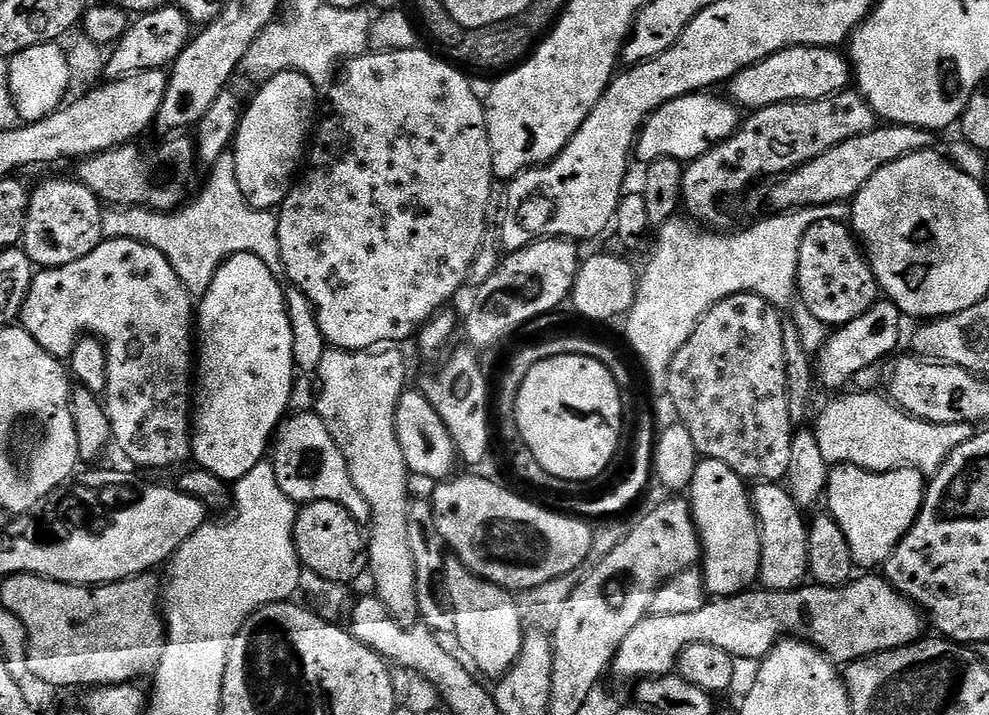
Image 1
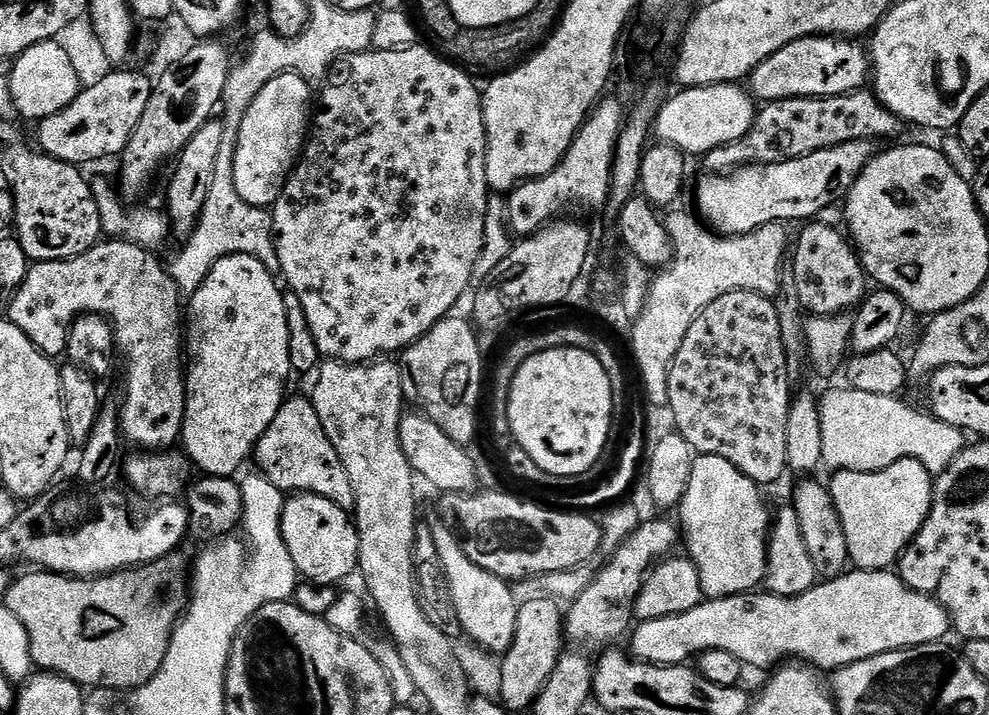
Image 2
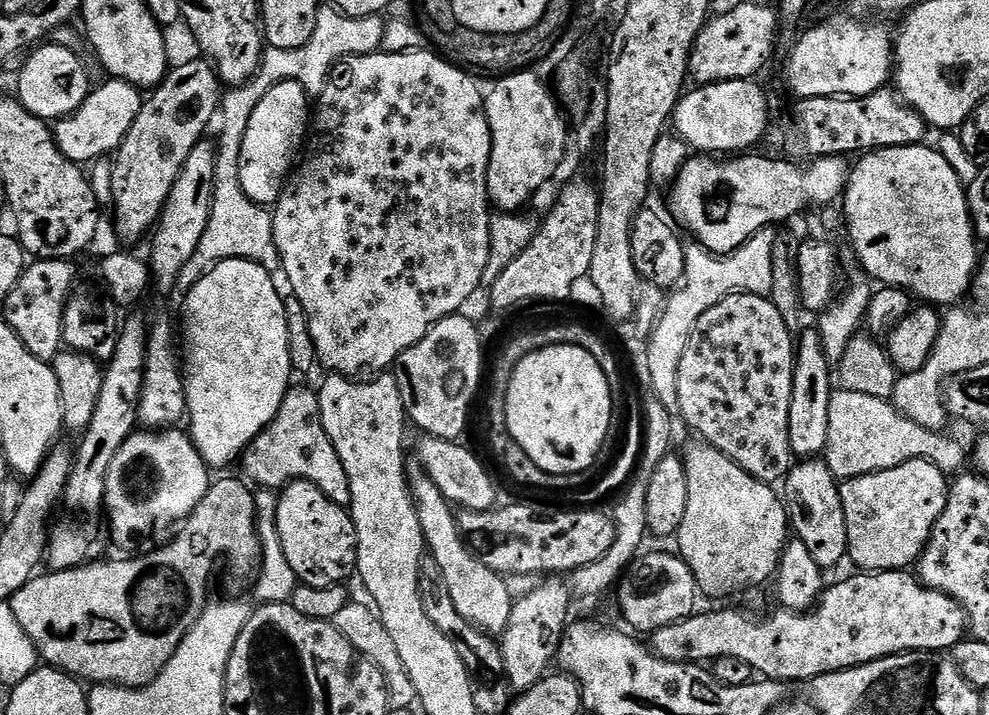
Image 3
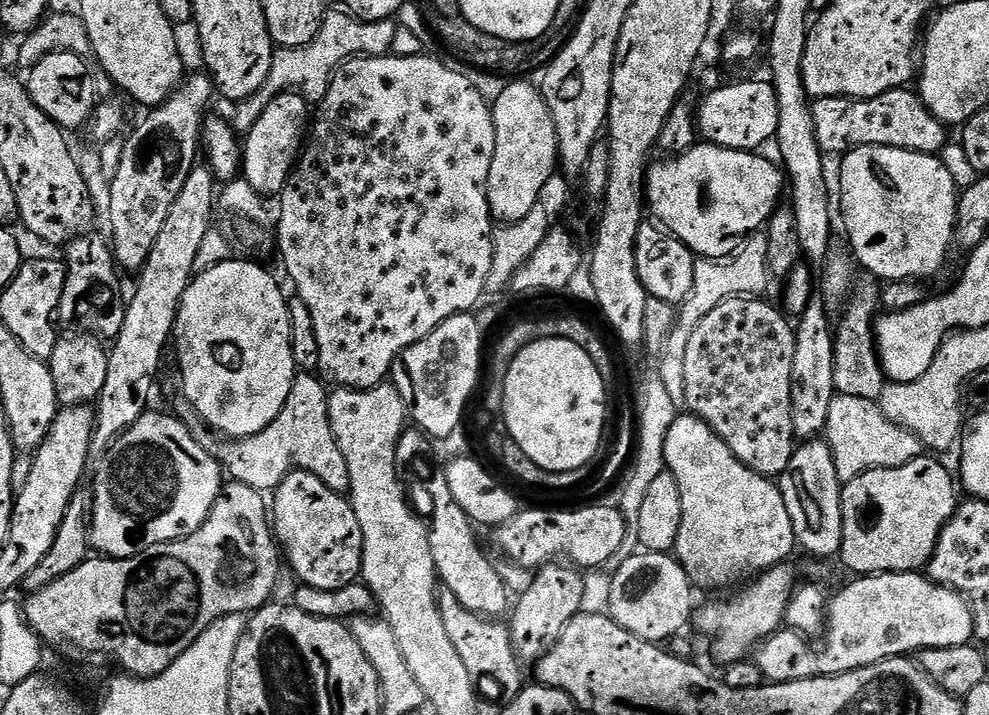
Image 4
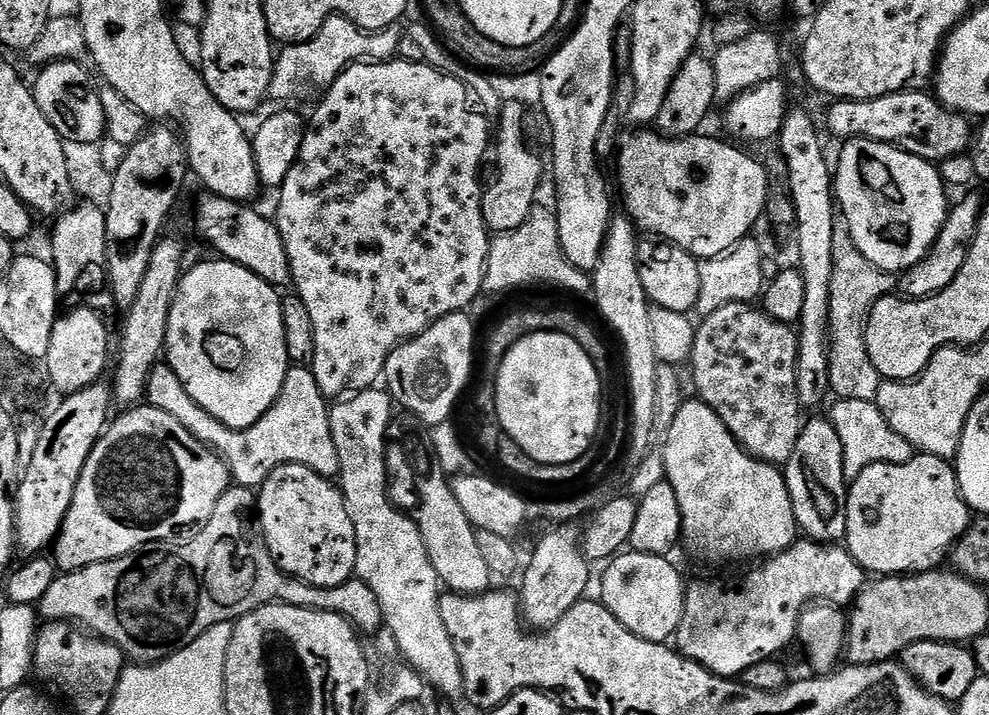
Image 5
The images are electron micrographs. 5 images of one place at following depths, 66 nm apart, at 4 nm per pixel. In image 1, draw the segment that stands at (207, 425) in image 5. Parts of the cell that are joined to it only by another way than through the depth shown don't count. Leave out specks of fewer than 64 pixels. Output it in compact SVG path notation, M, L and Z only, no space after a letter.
M300 410L292 415L276 429L270 448L270 463L274 466L274 478L282 494L297 506L334 502L345 508L361 526L367 525L372 518L370 506L366 506L366 498L358 494L358 486L354 486L354 478L350 478L346 458L342 458L338 442L330 438L326 422L322 422L322 418L312 410Z

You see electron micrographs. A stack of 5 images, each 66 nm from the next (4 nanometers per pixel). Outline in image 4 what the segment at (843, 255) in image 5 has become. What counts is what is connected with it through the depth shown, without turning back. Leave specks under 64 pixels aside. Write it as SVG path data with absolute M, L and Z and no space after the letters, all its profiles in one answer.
M868 274L863 277L857 279L848 308L840 322L837 321L834 330L834 384L839 395L879 401L881 392L888 383L887 377L881 370L875 337L876 310L879 311L880 308L882 288L874 276Z

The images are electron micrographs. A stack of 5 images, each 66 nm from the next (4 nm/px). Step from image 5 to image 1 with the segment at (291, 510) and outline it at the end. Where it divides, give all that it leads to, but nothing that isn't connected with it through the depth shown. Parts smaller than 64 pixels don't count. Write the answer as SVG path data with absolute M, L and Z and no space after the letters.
M314 502L297 511L296 524L292 527L296 553L307 571L318 574L330 582L351 585L368 566L366 536L362 526L345 508L334 502Z

